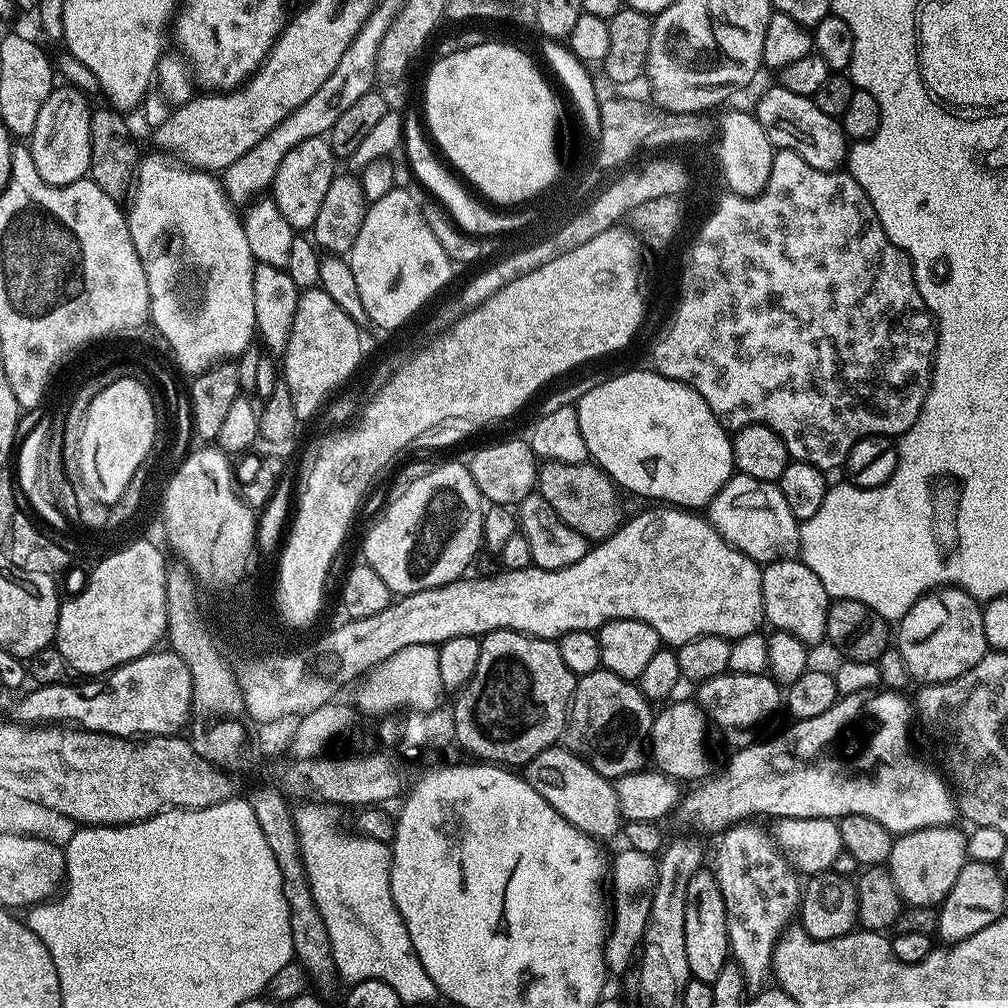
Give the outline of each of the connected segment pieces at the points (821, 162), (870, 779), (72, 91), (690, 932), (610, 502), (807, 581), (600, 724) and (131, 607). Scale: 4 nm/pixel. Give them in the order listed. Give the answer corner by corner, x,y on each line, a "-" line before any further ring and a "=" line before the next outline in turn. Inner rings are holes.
773,86
761,94
760,101
754,107
754,115
777,149
785,148
798,153
802,159
810,162
810,166
814,166
814,170
835,172
845,167
850,141
844,135
841,121
830,114
822,114
813,97
=
879,690
880,692
852,692
847,696
847,694
841,695
839,699
837,699
836,704
834,706
830,706
830,710
826,710
826,714
818,714
818,718
806,718
805,720
797,720
795,722
789,723
789,728
785,730
781,736
776,736
773,740
764,740
761,739
759,742
755,744
751,744
750,746
746,746
745,748
737,748
735,751
731,753
732,761
729,762
728,768
724,768
720,772
720,776
716,776
717,774
712,774
707,777
703,782
697,783
695,785
696,788
692,793
689,794
688,797
686,795
679,801
678,807
675,809
674,816
677,816
678,819
681,820
684,824
689,824
690,827
693,828
696,832
716,832
715,834
723,834
728,831
729,828
738,824
739,822
748,822
753,818
760,818
756,816
772,816
771,818
779,818
781,816
785,816
786,818
826,818
827,820
836,820
837,818
844,817
846,815
866,815
870,818
876,820
876,822
881,823
882,826
886,828
886,830
893,834
903,834
906,832
913,832
914,830
920,830
922,828
935,828
937,826
948,826
953,823
952,819
957,819
958,809
956,806
956,801
954,799
953,793
950,791
949,785
946,783
945,777
941,775
939,771
936,772
932,768
924,768
924,764
919,760
918,757
912,753
912,748
908,745
908,716
910,720
910,704
903,700
901,693
896,690
=
71,86
53,87
50,98
42,102
42,110
38,110
38,122
34,122
30,147
34,166
46,183
66,186
89,175
92,149
90,118
94,108
88,104
91,104
89,97
=
711,871
696,872
690,878
690,886
686,886
686,962
689,977
708,985
712,985
730,963
726,906
722,902
722,890
=
557,460
543,461
537,471
537,491
554,507
560,520
588,538
599,542
612,535
622,517
616,510
617,487
605,472
595,464
560,463
=
799,558
775,560
762,571
762,602
764,618
777,632
794,634
802,643
815,646
826,637
826,614
830,597
818,574
=
601,666
590,674
579,677
568,706
568,723
564,725
563,747
581,756
595,772
609,778
628,775
631,772
643,772
650,760
650,737
654,717
653,705
640,693
633,681
623,680
618,674
=
144,539
138,546
130,546
124,556
114,556
97,563
91,569
88,585
79,594
65,599
60,606
58,626
54,646
66,658
69,669
73,673
81,672
84,678
103,676
105,672
113,672
139,656
153,651
156,644
165,639
167,626
167,578
169,569
166,556
156,556
156,549

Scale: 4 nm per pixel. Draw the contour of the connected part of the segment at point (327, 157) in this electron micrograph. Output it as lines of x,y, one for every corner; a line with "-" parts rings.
322,136
306,138
306,142
298,142
298,146
294,146
294,150
290,150
286,158
282,158
282,166
278,166
278,172
272,179
270,199
282,212
282,218
290,222
292,229
311,229
318,218
318,210
322,207
322,198
326,198
326,190
330,188
330,182
338,175
336,164
338,164
338,157
333,154
332,147

